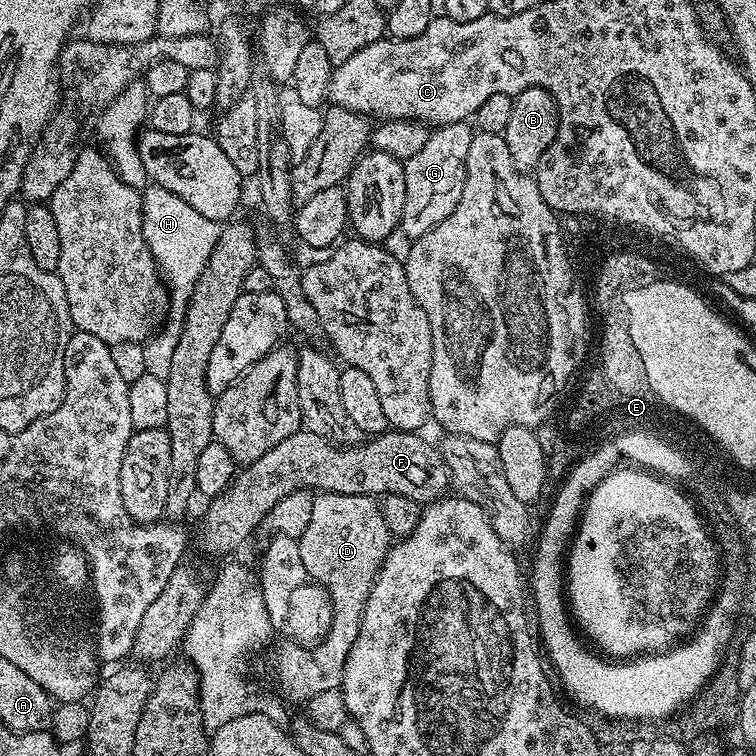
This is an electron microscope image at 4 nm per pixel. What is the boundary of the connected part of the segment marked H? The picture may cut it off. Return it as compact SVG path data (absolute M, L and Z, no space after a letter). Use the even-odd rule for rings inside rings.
M157 186L145 187L142 199L144 241L150 254L156 259L156 266L162 273L165 285L170 289L171 316L171 319L143 345L144 366L147 375L164 379L169 376L171 358L174 358L174 346L180 337L180 325L184 319L184 311L188 309L190 294L206 262L210 262L210 254L220 237L221 225L203 214L198 214L198 211L181 197ZM173 318L176 320L172 320Z

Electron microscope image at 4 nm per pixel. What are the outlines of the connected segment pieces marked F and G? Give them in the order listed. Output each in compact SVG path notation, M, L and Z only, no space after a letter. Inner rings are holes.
M307 430L290 434L290 438L282 438L282 442L278 442L278 446L270 446L270 450L262 454L262 458L254 458L254 462L243 465L232 477L232 483L225 492L207 501L208 509L200 520L201 550L208 556L224 556L227 552L238 551L251 538L252 531L263 525L264 519L270 514L270 510L274 510L277 502L282 502L286 494L294 494L294 490L303 488L316 494L333 492L373 498L402 494L402 498L410 498L422 506L441 499L450 488L448 468L444 465L444 457L440 455L437 445L427 444L422 436L416 432L389 430L355 446L331 444L326 438Z
M468 122L437 127L429 135L426 146L422 146L422 150L414 154L414 158L403 161L406 174L406 203L402 205L399 228L406 235L415 238L426 234L434 230L438 222L454 214L454 206L458 206L458 198L462 198L466 153L470 150L473 135L473 125Z

